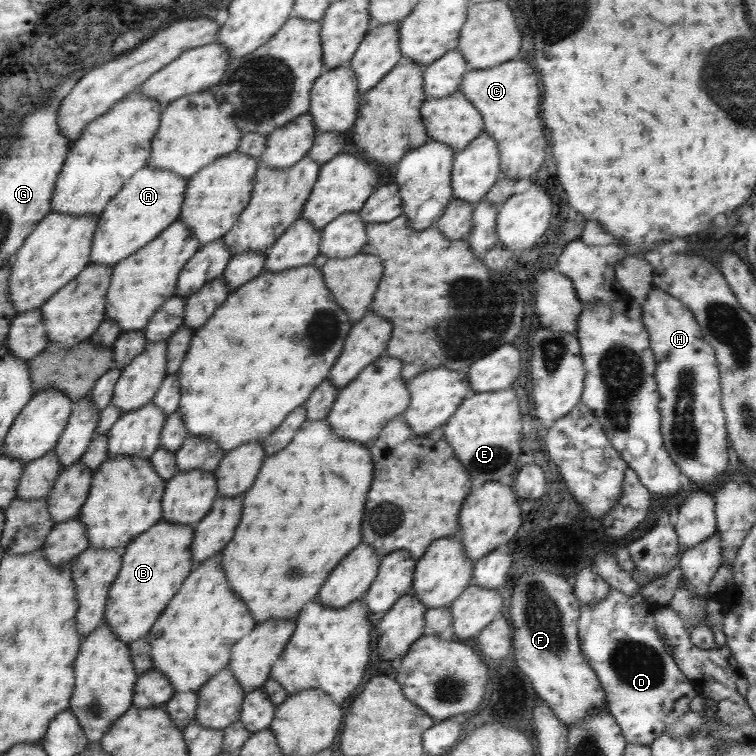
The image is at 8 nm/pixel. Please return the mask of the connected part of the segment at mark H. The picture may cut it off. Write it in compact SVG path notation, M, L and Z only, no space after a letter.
M653 289L646 295L641 308L643 324L648 332L650 346L656 359L655 379L660 398L662 398L658 402L658 408L664 447L670 458L674 459L674 463L680 468L680 472L684 473L692 484L702 487L712 484L714 480L720 482L727 474L729 436L722 410L720 370L716 361L716 351L704 339L692 311L674 295Z

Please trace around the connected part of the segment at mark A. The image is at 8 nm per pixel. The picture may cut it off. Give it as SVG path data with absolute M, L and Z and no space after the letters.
M144 166L135 172L100 214L94 236L89 264L116 266L148 242L152 242L181 215L187 181L170 170Z

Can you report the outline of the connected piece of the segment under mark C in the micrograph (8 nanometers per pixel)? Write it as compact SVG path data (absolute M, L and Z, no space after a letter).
M518 58L492 69L470 69L463 75L459 91L480 114L484 124L483 132L496 140L500 152L500 172L514 181L530 178L534 172L538 172L544 162L548 142L540 118L538 78L530 64Z

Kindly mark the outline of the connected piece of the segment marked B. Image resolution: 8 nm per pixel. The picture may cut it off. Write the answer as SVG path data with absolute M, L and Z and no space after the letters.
M160 520L122 550L122 566L109 589L105 608L105 624L110 626L112 634L120 642L129 645L145 638L193 571L195 563L190 548L193 530L188 526L170 525Z

